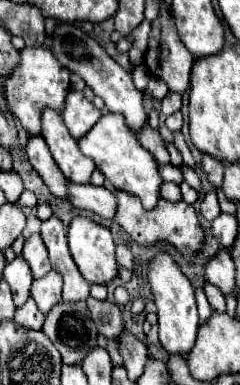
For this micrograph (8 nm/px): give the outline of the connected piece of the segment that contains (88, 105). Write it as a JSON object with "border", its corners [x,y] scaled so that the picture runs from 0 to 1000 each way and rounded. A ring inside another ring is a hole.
{"border":[[[292,236],[258,309],[308,361],[350,356],[417,309],[417,288],[333,236]]]}

